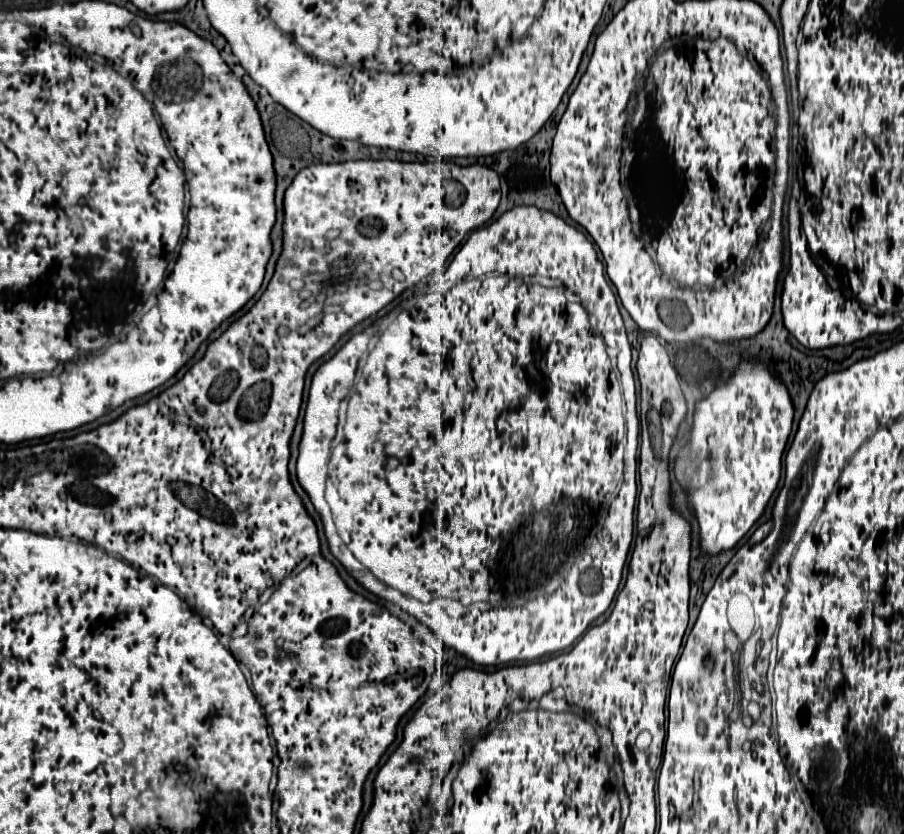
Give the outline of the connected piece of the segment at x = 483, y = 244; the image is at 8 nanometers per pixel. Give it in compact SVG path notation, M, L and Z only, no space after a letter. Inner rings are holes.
M514 206L492 224L474 230L468 236L466 244L462 244L462 248L454 256L452 264L448 266L441 286L425 287L424 296L424 290L421 288L416 285L412 298L402 301L387 315L376 319L364 332L354 334L314 374L304 416L304 434L300 442L298 480L322 516L324 532L330 542L330 552L366 590L384 600L400 604L416 620L428 624L450 648L468 656L480 666L534 662L554 652L570 648L590 628L590 624L608 610L620 586L622 568L630 550L630 542L633 541L634 512L638 498L636 477L640 432L636 408L636 382L630 366L630 343L627 333L624 332L624 322L616 304L616 296L604 276L604 266L598 260L594 244L556 214L540 210L536 206ZM532 276L558 280L560 286L544 288L540 284L530 282L528 278ZM566 288L578 296L576 302L570 302L566 298ZM616 344L620 344L620 350L616 352L616 358L620 362L616 364L620 382L616 378L616 372L612 370L612 360L608 354L608 346ZM339 424L344 425L346 440L344 434L336 432Z

